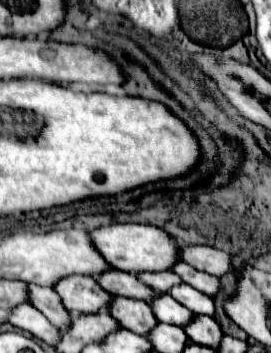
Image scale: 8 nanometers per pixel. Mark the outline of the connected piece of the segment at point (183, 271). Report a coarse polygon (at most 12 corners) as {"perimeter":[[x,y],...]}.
{"perimeter":[[177,263],[169,271],[207,295],[215,295],[219,279]]}

